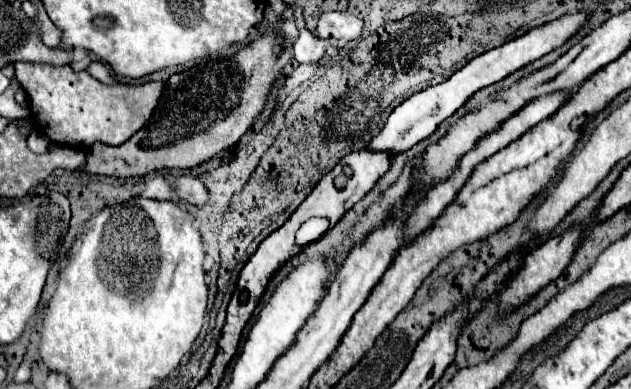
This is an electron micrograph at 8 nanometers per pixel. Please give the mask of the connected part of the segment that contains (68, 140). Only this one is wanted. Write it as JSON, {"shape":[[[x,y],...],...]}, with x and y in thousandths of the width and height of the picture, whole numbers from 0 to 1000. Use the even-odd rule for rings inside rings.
{"shape":[[[27,162],[27,203],[33,213],[33,224],[43,234],[46,254],[49,254],[49,296],[52,301],[71,301],[71,316],[65,321],[68,342],[94,373],[125,373],[125,378],[144,378],[147,368],[166,368],[166,373],[192,373],[198,368],[211,342],[217,342],[233,306],[239,301],[258,213],[239,208],[239,213],[227,213],[220,224],[211,219],[166,219],[160,208],[154,208],[151,198],[144,198],[138,183],[119,188],[109,167],[74,167],[74,162]]]}

